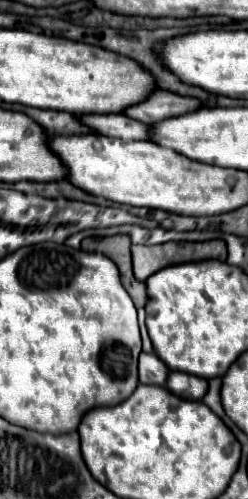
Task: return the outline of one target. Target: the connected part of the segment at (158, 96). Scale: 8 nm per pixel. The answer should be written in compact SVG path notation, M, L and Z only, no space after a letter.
M156 88L146 96L146 100L128 106L122 114L138 122L150 124L158 122L158 118L170 118L170 114L184 114L184 110L196 110L198 106L200 100L196 98L184 98L174 92Z

